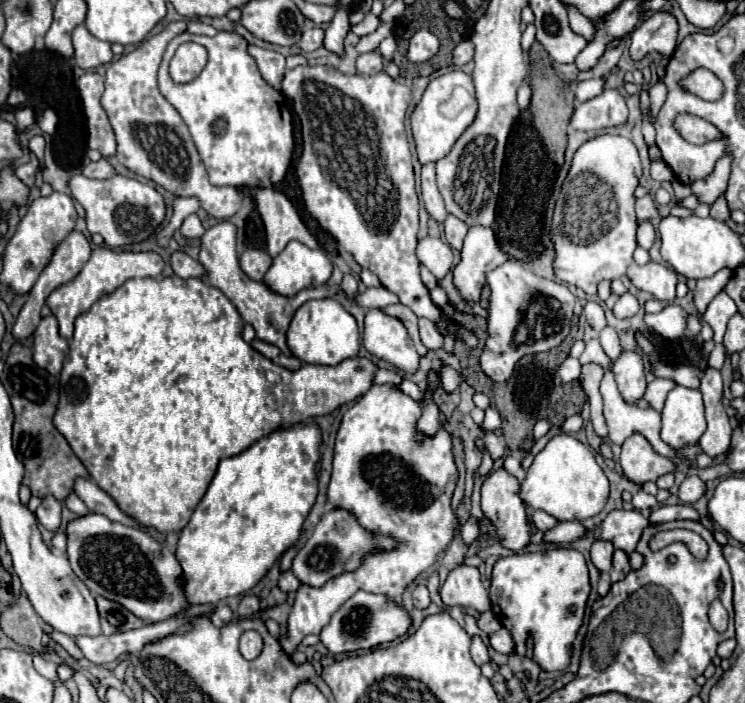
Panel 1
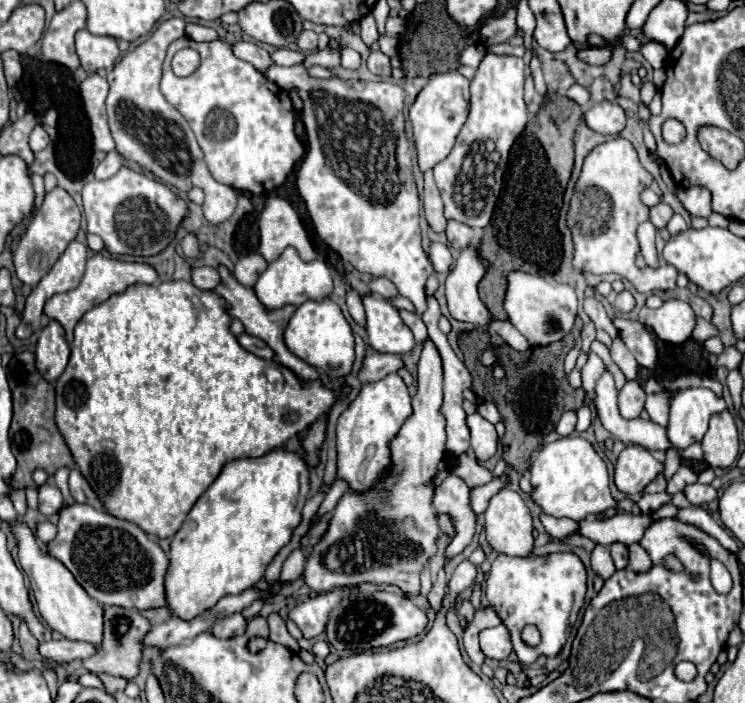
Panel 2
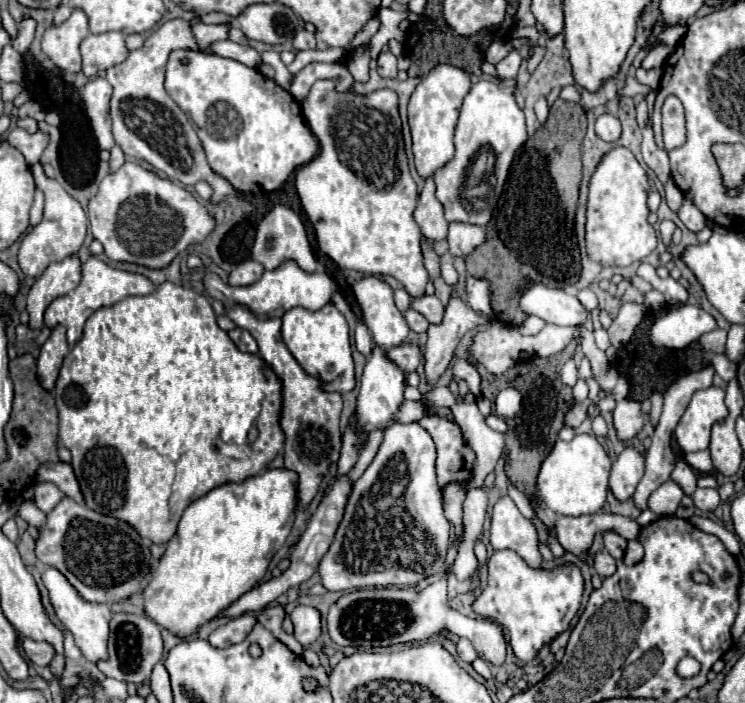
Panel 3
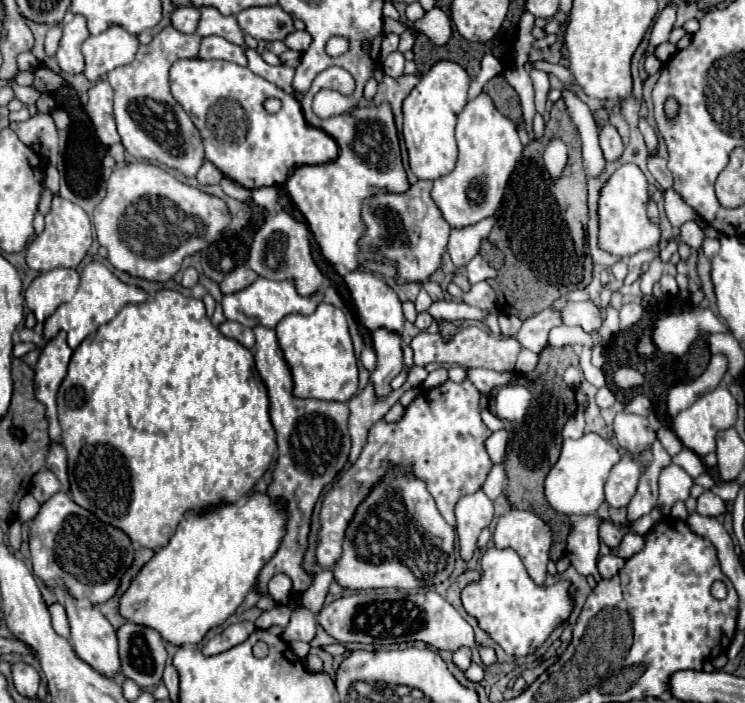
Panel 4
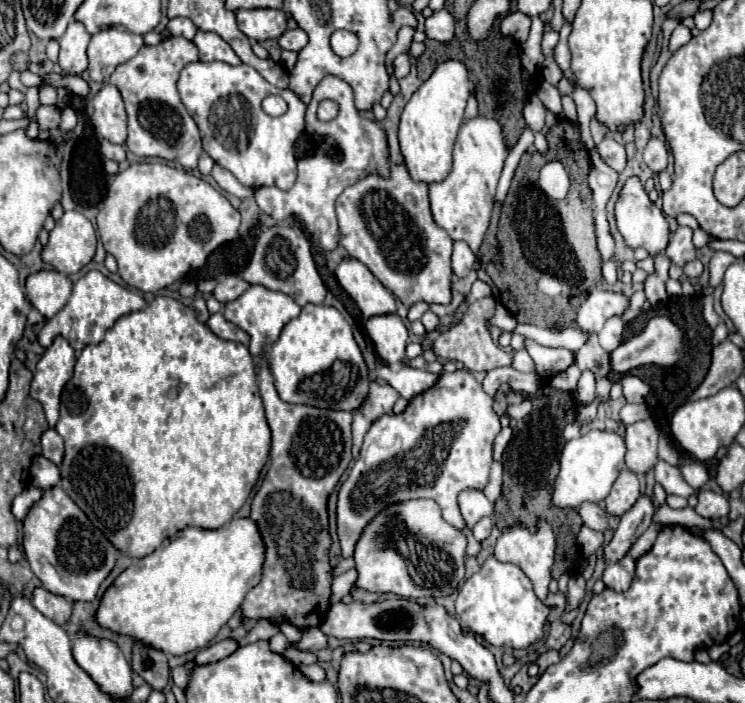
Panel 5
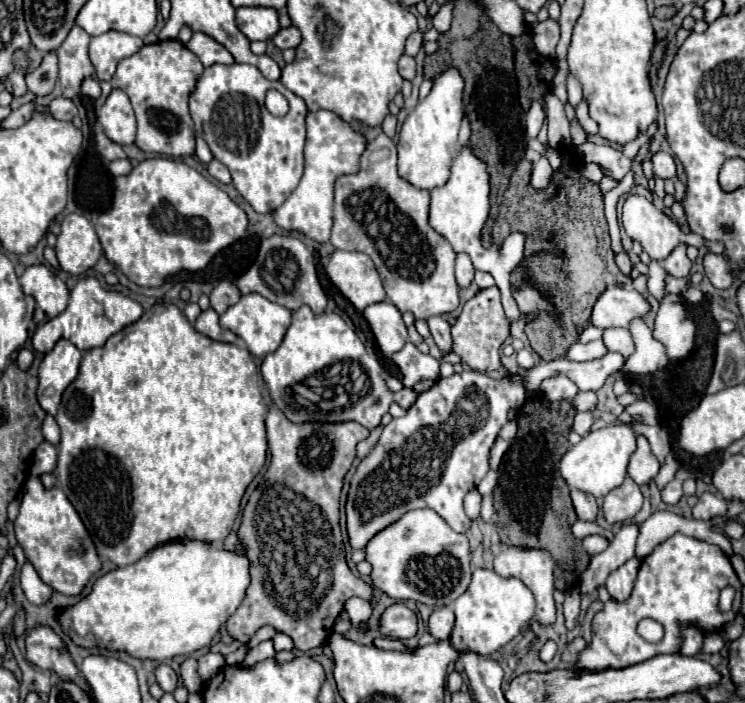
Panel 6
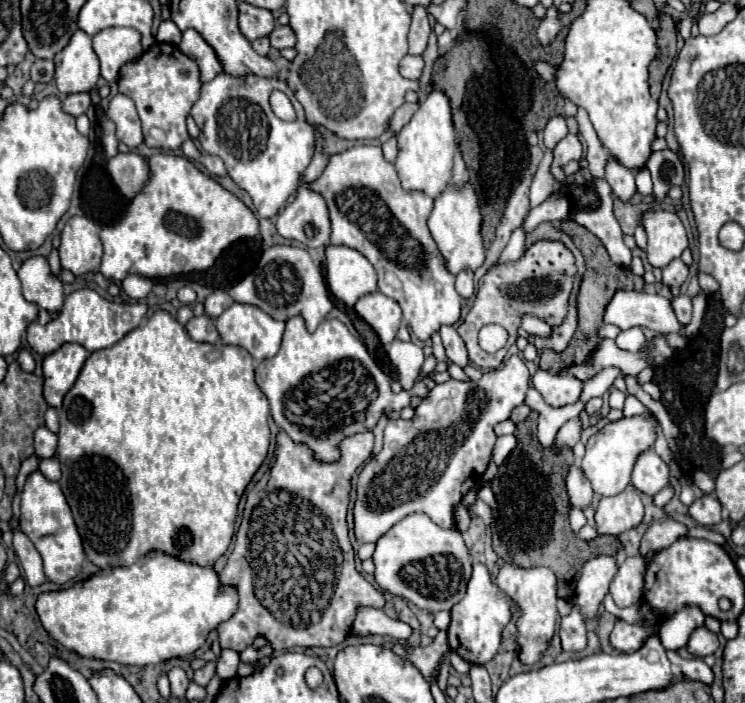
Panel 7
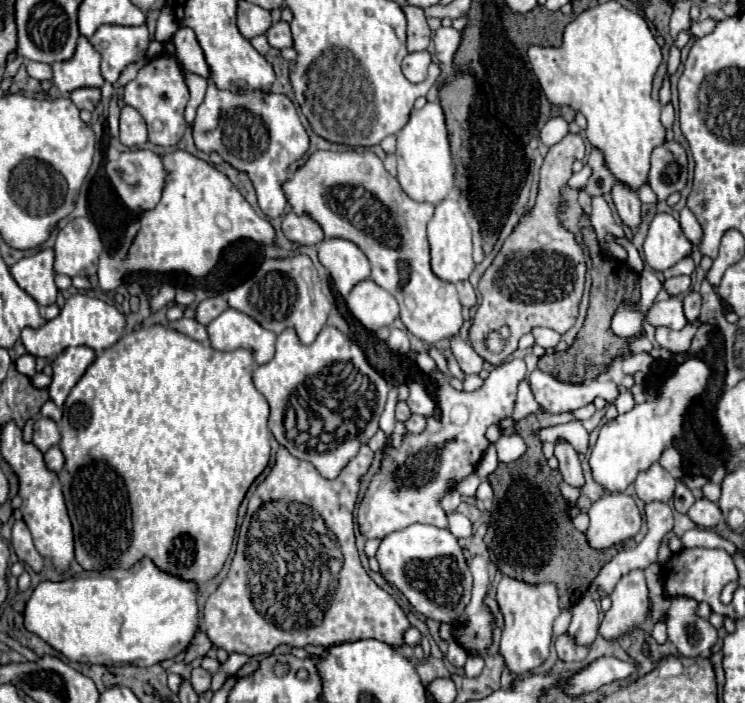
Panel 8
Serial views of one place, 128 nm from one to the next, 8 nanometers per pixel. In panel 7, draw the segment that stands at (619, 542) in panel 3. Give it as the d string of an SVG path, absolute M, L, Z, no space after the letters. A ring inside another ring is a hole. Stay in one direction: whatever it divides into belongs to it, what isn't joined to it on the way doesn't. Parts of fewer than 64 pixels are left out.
M572 466L570 472L568 472L568 478L566 478L566 486L568 486L568 496L570 496L570 502L572 506L584 510L586 506L592 504L592 486L588 484L586 476L580 472L578 466Z

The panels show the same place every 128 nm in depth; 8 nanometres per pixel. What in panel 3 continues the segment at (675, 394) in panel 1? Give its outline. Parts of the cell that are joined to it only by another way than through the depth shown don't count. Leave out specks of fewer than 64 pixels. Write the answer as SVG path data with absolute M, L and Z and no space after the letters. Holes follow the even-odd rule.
M710 386L692 394L684 416L680 418L674 438L682 452L698 452L708 448L710 428L716 420L724 420L728 408L724 404L724 390Z

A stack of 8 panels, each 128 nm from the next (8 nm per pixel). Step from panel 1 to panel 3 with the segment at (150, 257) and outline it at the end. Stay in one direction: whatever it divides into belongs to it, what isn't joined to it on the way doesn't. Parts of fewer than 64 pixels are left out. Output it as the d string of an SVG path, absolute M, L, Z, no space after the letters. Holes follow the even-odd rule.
M90 256L84 266L82 266L82 282L78 284L78 288L72 294L60 296L56 298L44 312L44 324L48 328L54 328L56 324L66 326L66 336L68 336L68 346L72 348L72 344L76 344L76 340L80 338L80 332L88 320L88 316L102 306L112 306L116 302L120 302L126 296L144 296L150 294L154 290L154 284L142 276L142 274L134 274L134 272L126 272L126 270L118 270L112 268L110 264L102 262L96 256Z

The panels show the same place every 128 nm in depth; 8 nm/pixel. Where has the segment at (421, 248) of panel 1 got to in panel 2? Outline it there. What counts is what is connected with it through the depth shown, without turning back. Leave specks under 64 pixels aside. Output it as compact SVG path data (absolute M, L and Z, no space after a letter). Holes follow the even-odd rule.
M432 242L428 254L430 254L430 262L434 266L434 272L450 272L450 268L452 268L452 254L450 254L450 248L446 244Z

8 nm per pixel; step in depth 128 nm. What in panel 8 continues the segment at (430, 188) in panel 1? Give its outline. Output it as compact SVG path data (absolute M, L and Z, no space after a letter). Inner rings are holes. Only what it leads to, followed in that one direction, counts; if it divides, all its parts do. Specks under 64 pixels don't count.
M314 152L284 184L284 192L292 210L308 212L324 228L326 238L350 240L368 256L372 280L398 300L400 320L408 332L428 344L458 334L464 318L456 286L440 280L430 268L426 224L434 206L408 198L374 152Z

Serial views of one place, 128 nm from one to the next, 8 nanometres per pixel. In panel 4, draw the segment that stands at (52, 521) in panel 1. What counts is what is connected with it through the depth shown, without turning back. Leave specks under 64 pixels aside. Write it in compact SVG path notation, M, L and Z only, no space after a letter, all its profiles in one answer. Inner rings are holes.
M42 470L34 476L34 484L32 484L32 496L44 504L48 498L52 498L56 492L60 492L62 484L58 482L58 478L50 472L50 470Z

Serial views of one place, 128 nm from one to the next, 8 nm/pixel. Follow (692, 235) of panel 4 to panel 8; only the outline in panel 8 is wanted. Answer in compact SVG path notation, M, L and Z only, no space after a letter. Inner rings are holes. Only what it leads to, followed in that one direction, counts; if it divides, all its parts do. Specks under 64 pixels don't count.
M672 276L672 278L666 278L664 280L664 290L670 294L670 296L680 296L682 292L688 292L690 290L690 276Z

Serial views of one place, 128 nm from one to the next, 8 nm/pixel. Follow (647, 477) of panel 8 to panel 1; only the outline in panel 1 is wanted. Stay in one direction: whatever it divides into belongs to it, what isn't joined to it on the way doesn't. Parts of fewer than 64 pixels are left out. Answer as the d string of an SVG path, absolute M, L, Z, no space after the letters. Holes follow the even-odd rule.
M622 350L622 354L614 360L612 374L624 400L638 402L644 396L646 372L644 372L644 360L638 352Z

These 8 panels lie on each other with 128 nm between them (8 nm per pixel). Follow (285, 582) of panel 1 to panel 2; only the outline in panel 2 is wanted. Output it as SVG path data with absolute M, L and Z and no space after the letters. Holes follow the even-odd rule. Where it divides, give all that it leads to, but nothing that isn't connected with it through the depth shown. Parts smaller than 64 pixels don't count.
M294 550L288 560L284 562L282 566L282 574L280 574L280 580L282 582L292 582L292 580L298 580L300 574L302 574L302 566L304 566L304 554L302 550Z

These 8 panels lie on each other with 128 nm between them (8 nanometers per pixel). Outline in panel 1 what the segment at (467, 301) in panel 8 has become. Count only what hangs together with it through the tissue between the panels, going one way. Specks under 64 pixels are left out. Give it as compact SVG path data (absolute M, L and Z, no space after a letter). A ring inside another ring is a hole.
M448 214L448 218L444 220L444 234L446 234L448 244L450 244L454 250L458 250L458 252L462 250L462 240L464 240L466 232L468 232L468 226L466 226L462 220L458 220L456 216Z

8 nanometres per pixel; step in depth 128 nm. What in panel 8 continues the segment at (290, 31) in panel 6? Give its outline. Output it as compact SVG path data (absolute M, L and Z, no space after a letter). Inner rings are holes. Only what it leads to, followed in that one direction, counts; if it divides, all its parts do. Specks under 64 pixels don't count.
M276 22L270 26L270 30L266 32L266 38L270 42L272 48L292 48L292 34L290 34L290 24L286 22Z

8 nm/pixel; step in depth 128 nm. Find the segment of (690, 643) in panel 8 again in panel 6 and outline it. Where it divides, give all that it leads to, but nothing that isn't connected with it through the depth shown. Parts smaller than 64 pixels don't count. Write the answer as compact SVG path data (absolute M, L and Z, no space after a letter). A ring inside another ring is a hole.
M712 632L712 634L704 636L704 654L716 654L722 648L724 648L724 640L718 632Z

